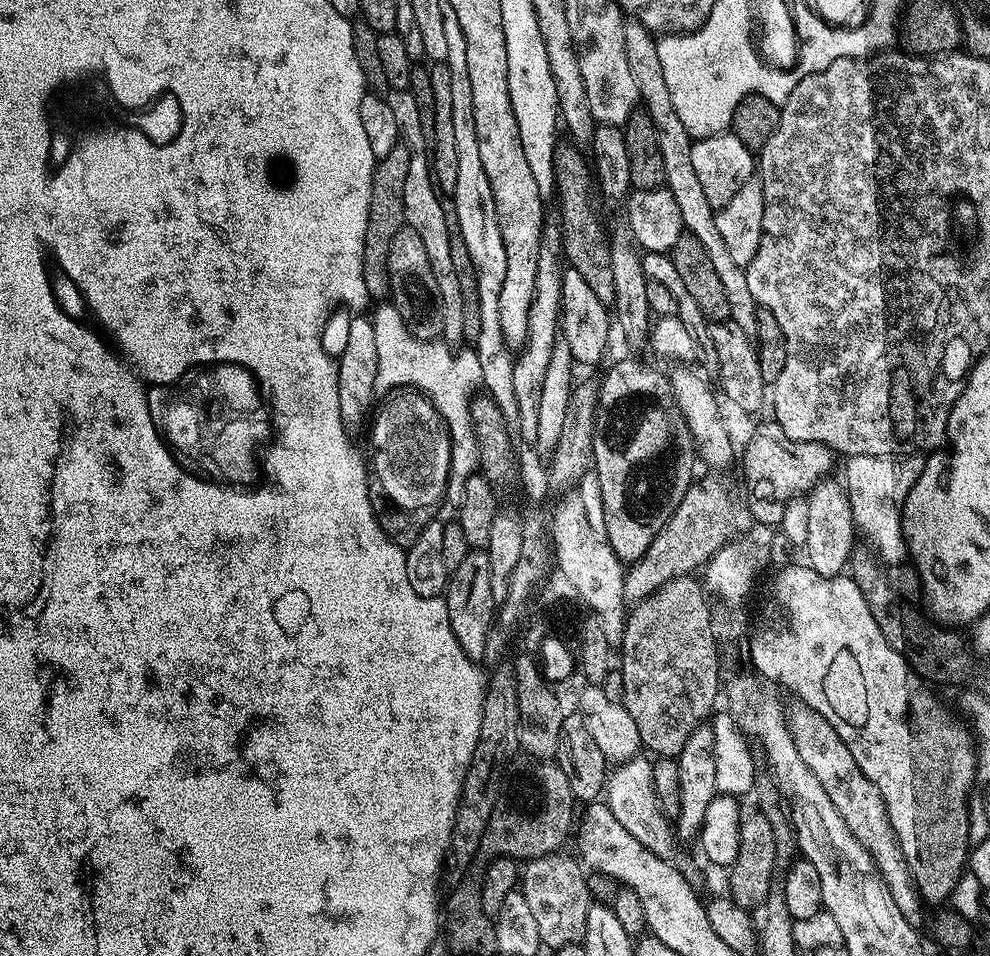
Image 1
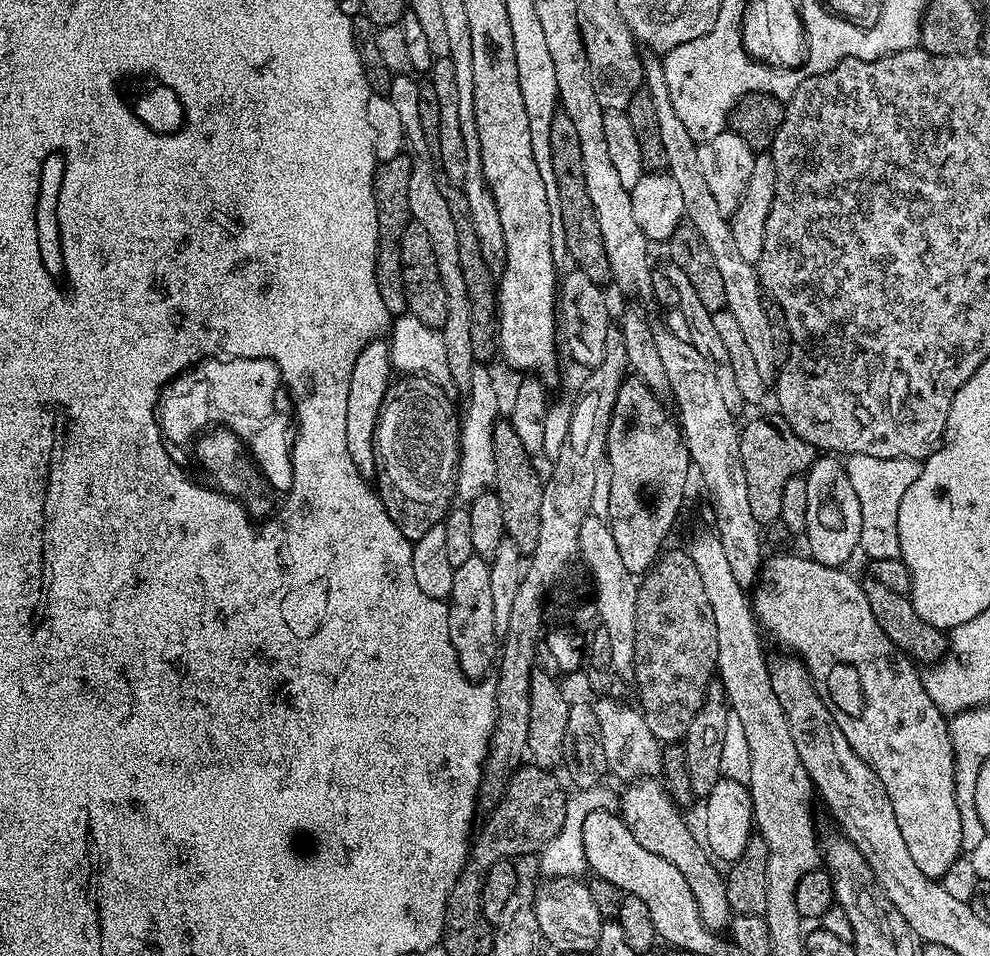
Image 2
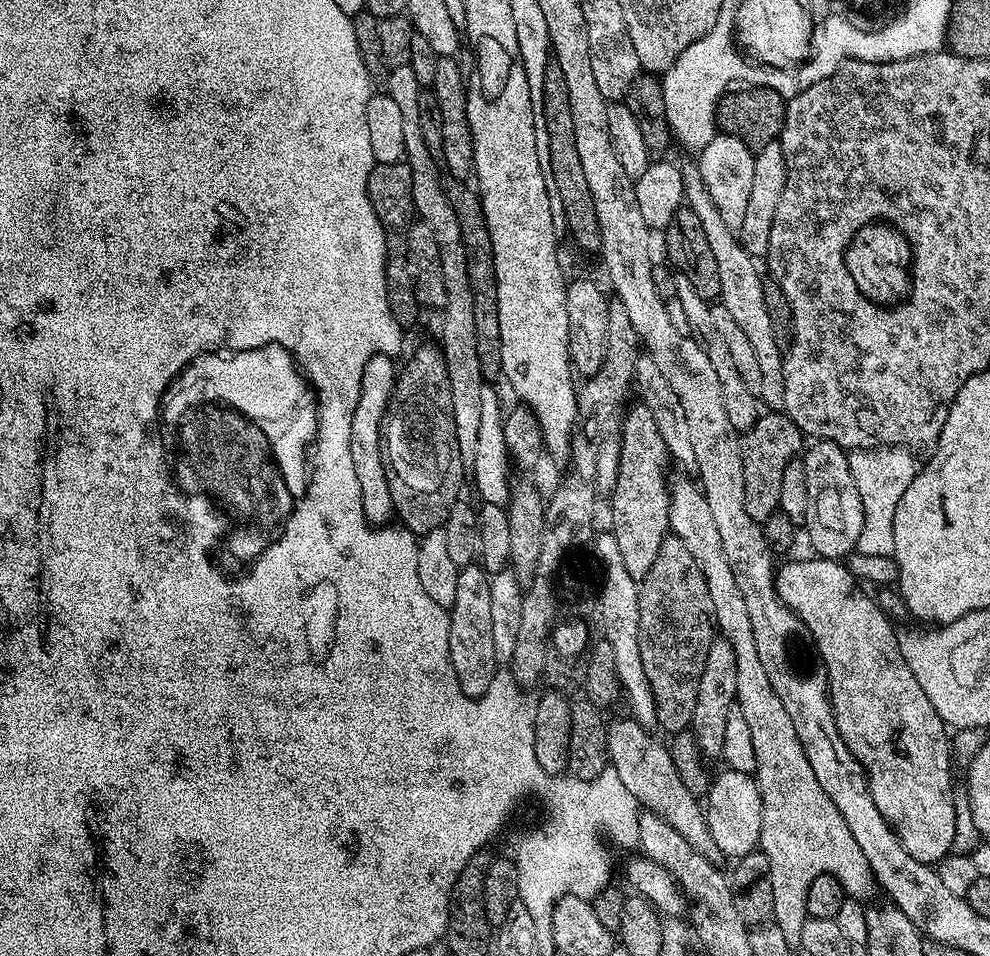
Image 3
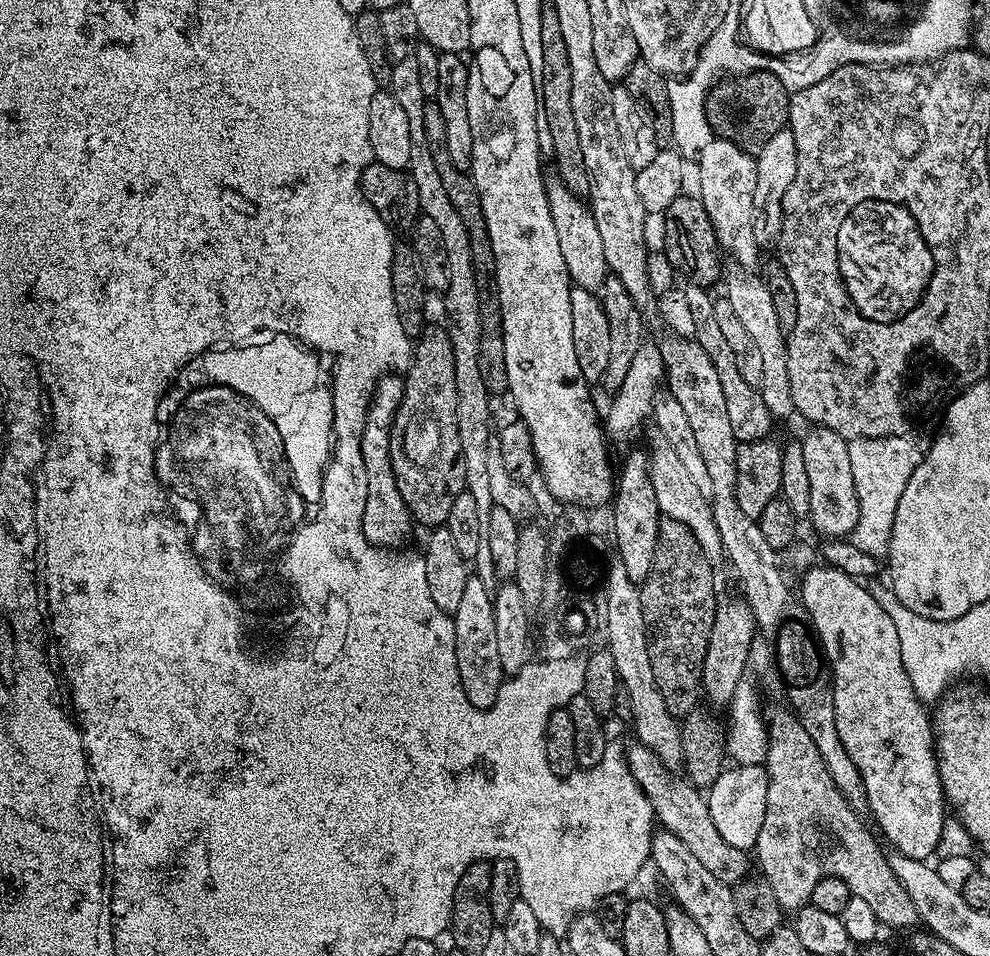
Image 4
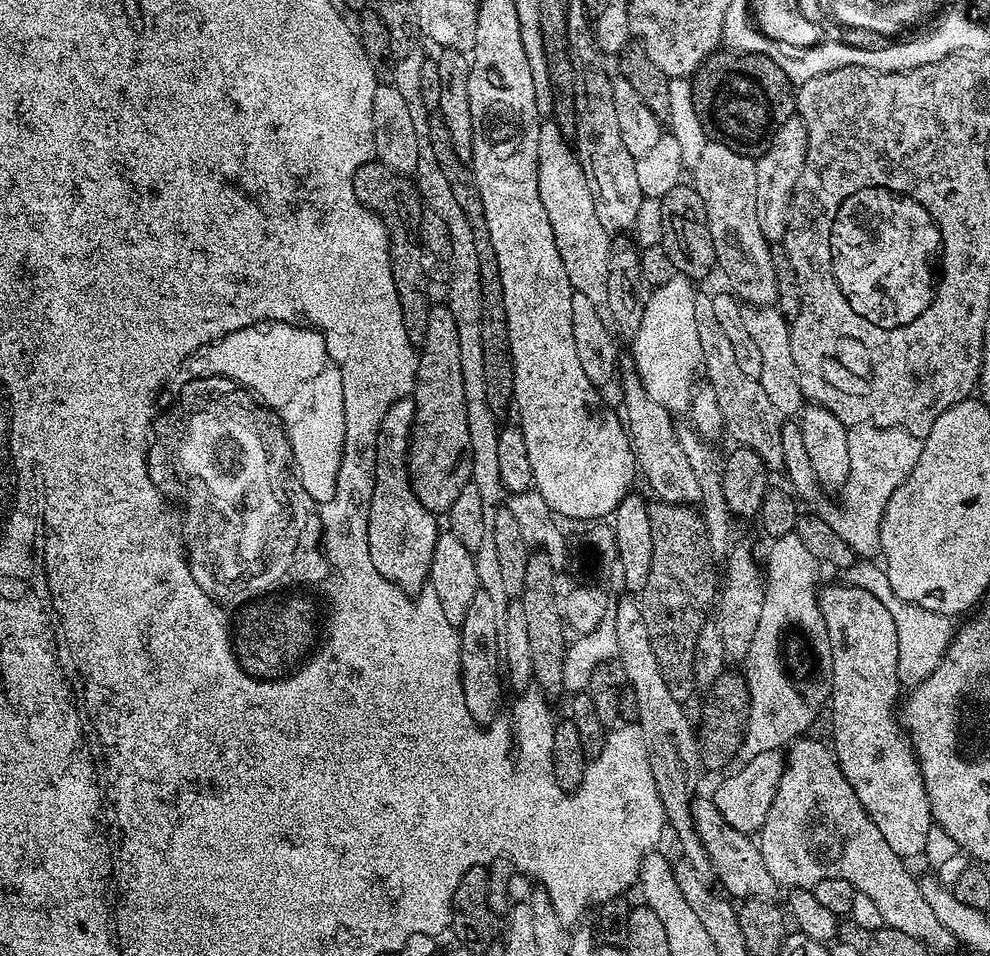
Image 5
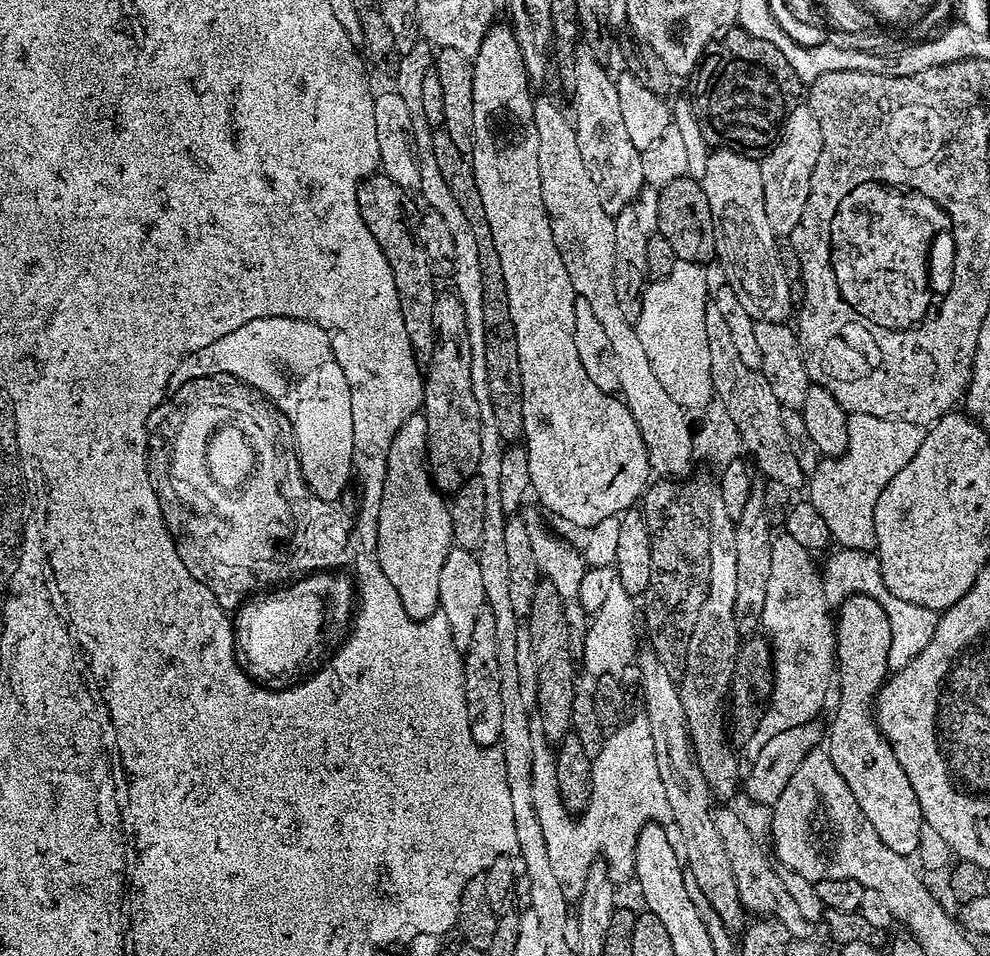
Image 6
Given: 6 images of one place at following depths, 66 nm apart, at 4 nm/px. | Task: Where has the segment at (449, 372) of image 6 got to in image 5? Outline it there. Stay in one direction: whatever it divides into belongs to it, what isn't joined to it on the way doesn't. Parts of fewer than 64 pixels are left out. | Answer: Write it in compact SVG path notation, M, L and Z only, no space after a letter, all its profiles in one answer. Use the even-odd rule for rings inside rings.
M447 306L429 307L426 338L418 345L418 351L414 389L416 422L412 426L412 438L408 441L408 471L412 478L412 489L422 506L437 514L447 514L455 498L472 478L470 426L466 418L466 390L462 386L462 353L458 346L458 326L454 326L454 314Z

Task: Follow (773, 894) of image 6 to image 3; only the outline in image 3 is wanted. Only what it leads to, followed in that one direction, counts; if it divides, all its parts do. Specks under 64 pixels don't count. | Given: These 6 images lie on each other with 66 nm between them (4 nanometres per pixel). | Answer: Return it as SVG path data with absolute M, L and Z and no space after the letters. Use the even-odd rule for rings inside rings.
M635 718L627 719L613 719L608 725L610 766L616 771L618 778L622 778L626 790L634 794L637 804L655 812L667 824L674 826L674 830L678 830L678 834L682 834L682 838L686 838L686 842L690 842L694 850L698 850L703 856L715 857L717 850L714 838L710 838L708 821L702 811L701 801L692 796L690 790L686 790L686 786L683 785L682 778L678 778L674 758L668 753L668 744L655 740L652 737L653 733L643 728Z

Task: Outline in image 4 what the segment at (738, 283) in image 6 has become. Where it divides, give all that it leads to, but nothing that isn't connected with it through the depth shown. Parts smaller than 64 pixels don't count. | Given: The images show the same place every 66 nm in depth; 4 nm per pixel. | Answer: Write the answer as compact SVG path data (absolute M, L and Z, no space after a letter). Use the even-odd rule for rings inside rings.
M712 138L706 150L698 157L700 164L700 192L698 199L704 203L706 214L714 226L716 243L742 268L755 269L760 260L762 245L754 238L754 182L756 181L756 156L744 152L734 142Z

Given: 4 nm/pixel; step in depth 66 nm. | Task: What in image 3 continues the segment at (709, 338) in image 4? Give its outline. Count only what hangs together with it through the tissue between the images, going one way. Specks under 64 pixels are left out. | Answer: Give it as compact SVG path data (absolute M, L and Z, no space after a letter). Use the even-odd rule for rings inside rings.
M677 273L676 275L676 297L679 311L686 314L688 319L688 328L691 335L695 336L696 341L702 346L706 358L710 358L710 366L718 374L718 382L722 386L722 406L726 406L726 414L730 417L730 426L734 426L737 432L743 434L756 423L758 415L758 396L753 389L742 382L742 374L734 366L734 358L730 355L730 346L726 346L722 334L718 334L717 328L714 327L714 318L711 318L711 303L699 297L698 292L690 283L690 278Z

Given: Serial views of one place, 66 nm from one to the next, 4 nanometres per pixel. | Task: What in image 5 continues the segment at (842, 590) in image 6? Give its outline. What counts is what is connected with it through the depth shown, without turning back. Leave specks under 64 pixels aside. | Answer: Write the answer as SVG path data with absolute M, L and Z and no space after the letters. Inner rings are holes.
M857 560L843 569L842 580L853 588L864 589L867 593L873 594L874 598L877 598L878 602L889 611L894 619L894 626L897 627L898 670L901 683L908 688L916 687L937 668L938 662L944 657L944 652L948 649L954 635L953 619L946 615L934 614L933 611L916 607L898 598L890 587L887 572L873 561Z

